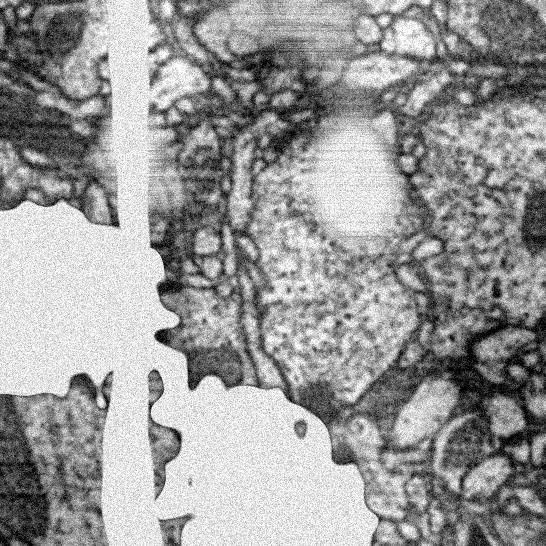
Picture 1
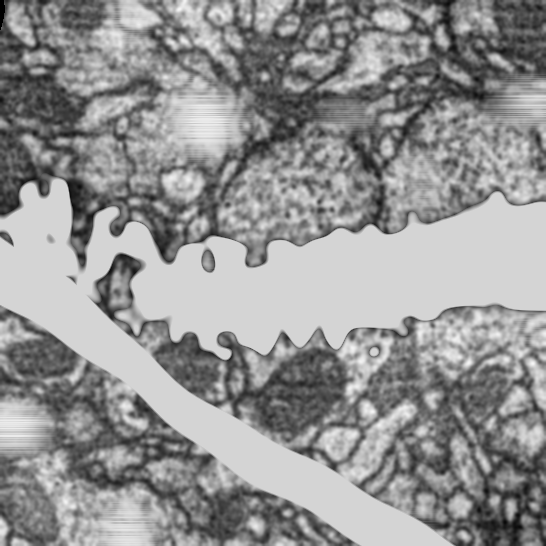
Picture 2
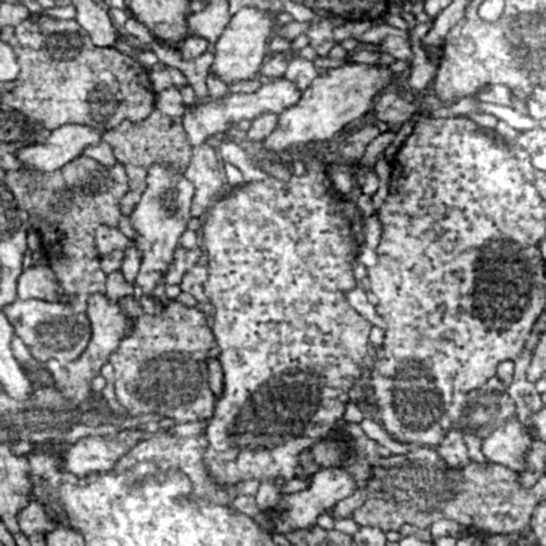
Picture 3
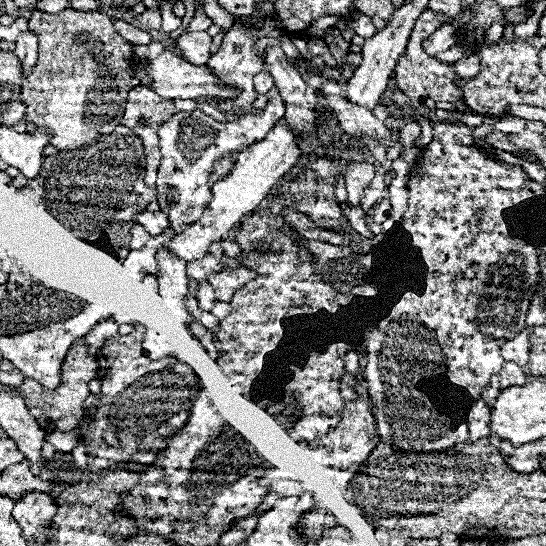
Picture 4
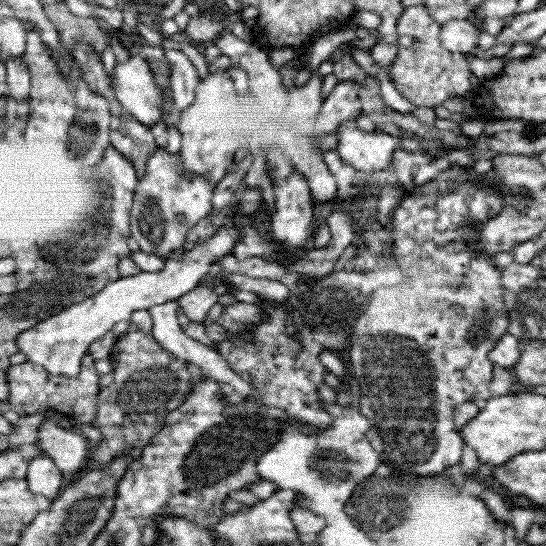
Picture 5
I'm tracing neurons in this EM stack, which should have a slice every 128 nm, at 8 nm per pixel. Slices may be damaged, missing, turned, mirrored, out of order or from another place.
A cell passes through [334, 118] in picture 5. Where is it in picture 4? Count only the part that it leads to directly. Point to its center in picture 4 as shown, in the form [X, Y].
[379, 57]

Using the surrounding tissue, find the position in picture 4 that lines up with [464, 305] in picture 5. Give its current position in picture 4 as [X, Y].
[479, 289]

